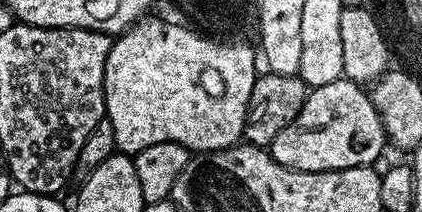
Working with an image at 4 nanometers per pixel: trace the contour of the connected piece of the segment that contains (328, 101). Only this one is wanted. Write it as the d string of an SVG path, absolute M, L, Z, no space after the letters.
M343 78L311 89L302 110L298 110L298 118L294 118L286 130L277 134L270 145L272 157L295 172L337 172L343 168L372 166L377 163L375 160L383 154L384 148L384 127L378 110L372 104L371 95L361 85Z

